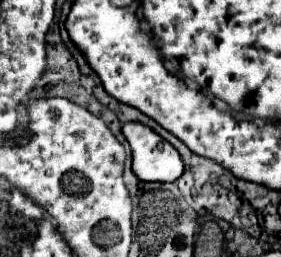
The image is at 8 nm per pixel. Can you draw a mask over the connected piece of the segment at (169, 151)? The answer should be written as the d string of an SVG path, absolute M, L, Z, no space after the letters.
M128 122L122 132L132 148L132 170L144 182L174 182L182 176L184 164L172 144L162 140L152 128Z

